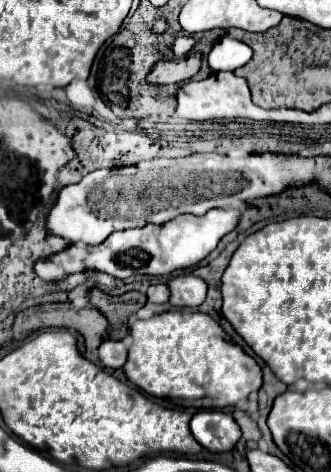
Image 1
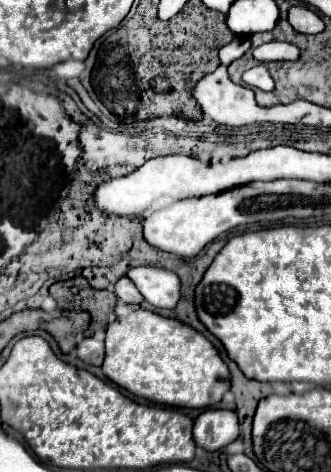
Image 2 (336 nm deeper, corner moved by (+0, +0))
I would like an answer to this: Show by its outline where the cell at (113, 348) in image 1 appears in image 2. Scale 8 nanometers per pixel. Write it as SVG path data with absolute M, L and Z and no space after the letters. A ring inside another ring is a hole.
M93 337L89 339L81 339L75 347L77 357L89 365L101 365L103 357L105 357L105 345Z

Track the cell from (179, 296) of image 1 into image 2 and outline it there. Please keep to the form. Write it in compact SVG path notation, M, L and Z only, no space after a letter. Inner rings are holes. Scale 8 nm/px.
M155 265L131 267L127 277L135 283L139 293L155 309L173 309L179 301L181 281L173 271Z

